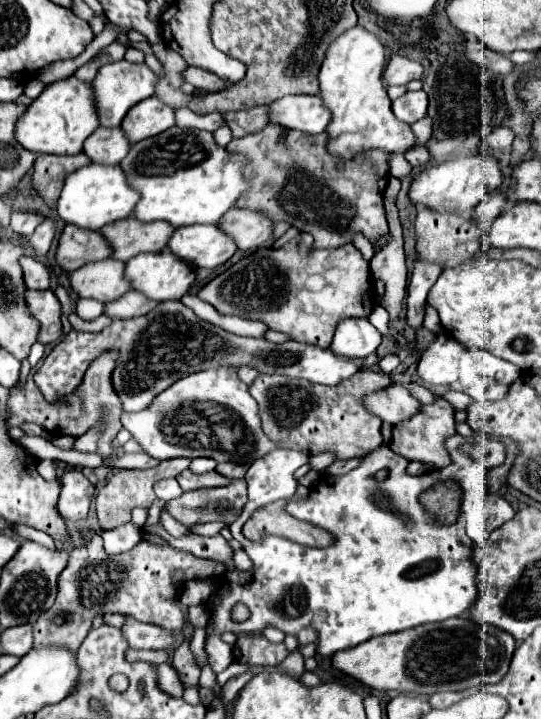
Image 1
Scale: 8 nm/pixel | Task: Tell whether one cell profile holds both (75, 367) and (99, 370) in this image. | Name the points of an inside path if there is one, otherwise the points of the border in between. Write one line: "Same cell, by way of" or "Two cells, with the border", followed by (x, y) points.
Two cells, with the border (77, 387), (81, 385), (85, 372), (91, 365), (91, 362), (106, 352)

